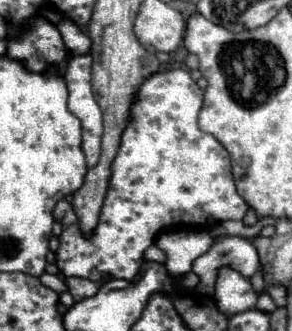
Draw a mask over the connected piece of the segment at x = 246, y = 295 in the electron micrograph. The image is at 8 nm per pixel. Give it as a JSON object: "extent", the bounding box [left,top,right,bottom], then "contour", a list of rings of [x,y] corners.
{"extent":[215,267,257,315],"contour":[[[223,267],[215,283],[215,303],[221,313],[235,315],[253,309],[257,303],[257,293],[249,279],[229,267]]]}

